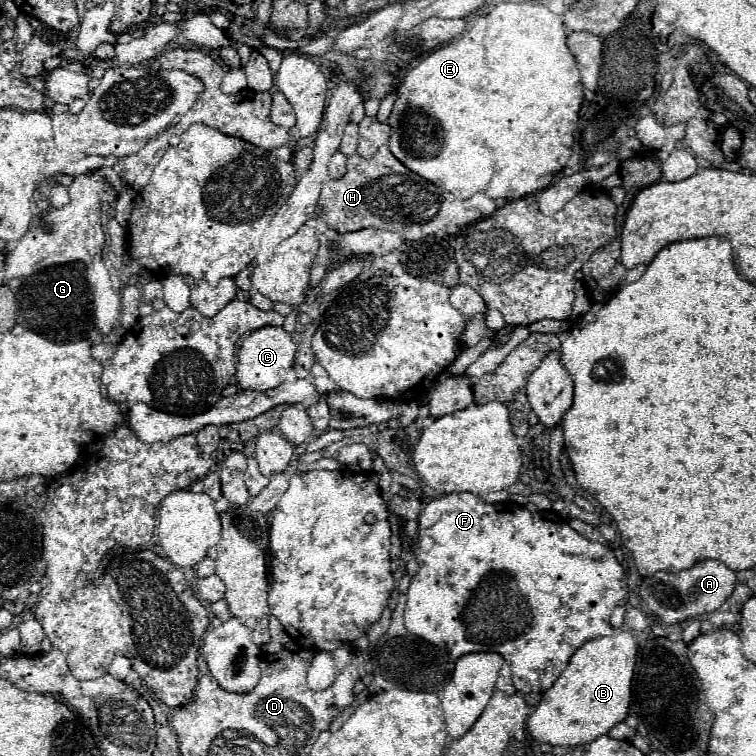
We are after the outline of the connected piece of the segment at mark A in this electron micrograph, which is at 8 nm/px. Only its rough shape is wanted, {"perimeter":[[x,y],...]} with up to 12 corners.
{"perimeter":[[717,559],[645,577],[639,595],[663,623],[717,611],[735,571]]}

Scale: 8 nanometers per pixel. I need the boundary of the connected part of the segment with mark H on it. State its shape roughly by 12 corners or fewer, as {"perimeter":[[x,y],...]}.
{"perimeter":[[387,147],[325,181],[329,229],[461,227],[499,207],[455,199]]}

